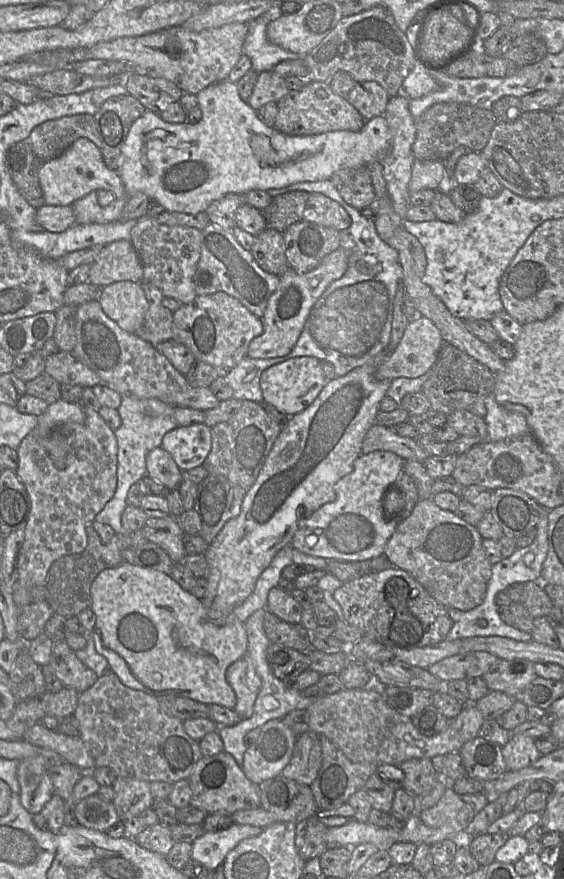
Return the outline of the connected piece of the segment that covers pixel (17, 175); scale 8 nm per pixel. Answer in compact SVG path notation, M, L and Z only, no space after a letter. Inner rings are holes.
M83 113L45 121L37 125L27 138L7 150L6 165L11 178L26 201L35 209L38 210L45 205L39 183L39 170L47 162L59 157L79 138L87 138L99 149L101 148L101 140L92 115Z

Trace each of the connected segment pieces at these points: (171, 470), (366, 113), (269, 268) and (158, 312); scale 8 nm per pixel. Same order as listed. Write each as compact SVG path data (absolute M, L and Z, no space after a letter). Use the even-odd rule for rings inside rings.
M161 446L151 450L146 456L147 475L168 489L178 489L182 482L182 471L174 459Z
M375 81L356 82L347 100L368 121L384 115L390 96Z
M266 228L256 236L251 253L257 264L268 273L281 276L290 269L283 233L275 229Z
M141 282L149 308L145 314L144 326L150 331L150 342L153 346L173 338L174 313L163 306L164 295L155 285Z

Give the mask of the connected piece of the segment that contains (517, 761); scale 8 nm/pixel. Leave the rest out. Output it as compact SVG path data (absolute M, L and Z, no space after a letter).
M514 734L502 747L502 756L508 770L515 771L535 763L542 755L531 737Z

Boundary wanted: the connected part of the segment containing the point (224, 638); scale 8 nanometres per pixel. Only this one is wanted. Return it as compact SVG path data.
M120 563L116 567L101 571L94 579L90 593L90 608L96 616L96 622L92 630L96 651L107 659L109 670L117 675L122 684L155 697L183 697L207 705L220 705L230 709L235 708L236 695L226 680L226 670L233 662L236 662L247 654L248 641L245 623L239 621L234 614L231 614L224 624L214 624L207 618L207 608L203 601L189 591L184 590L171 576L157 570L147 569L129 563Z

